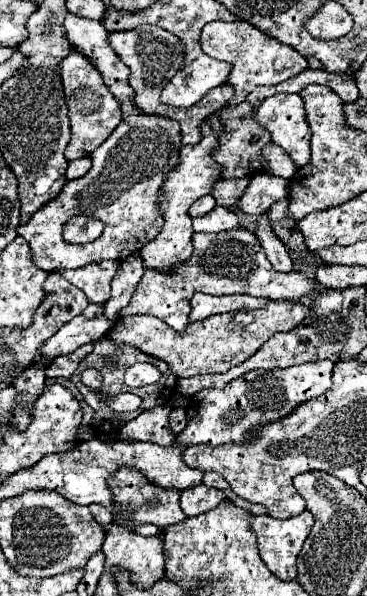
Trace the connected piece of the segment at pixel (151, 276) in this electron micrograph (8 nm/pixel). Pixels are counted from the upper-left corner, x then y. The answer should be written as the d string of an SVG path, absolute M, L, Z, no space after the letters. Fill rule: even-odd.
M235 228L235 230L219 232L219 234L193 234L193 254L191 254L191 258L185 260L181 266L173 266L169 272L145 270L145 274L143 274L143 278L141 278L141 282L139 282L139 286L137 286L137 290L135 290L135 294L133 294L133 298L131 298L131 302L129 302L129 306L125 306L125 308L121 310L121 316L127 316L127 314L155 314L155 316L161 318L167 326L171 326L175 332L181 332L181 330L185 330L185 326L189 324L189 312L191 312L191 304L189 304L189 300L191 300L191 296L193 296L195 292L207 292L207 294L217 294L217 296L223 296L223 294L249 294L249 296L267 296L267 298L271 298L271 300L301 302L301 300L305 300L307 296L311 296L311 294L315 292L315 288L317 288L315 278L309 278L309 276L305 276L303 272L297 272L297 270L293 270L293 272L289 272L289 274L285 274L285 272L277 272L277 270L269 264L269 260L267 260L267 256L265 256L265 252L263 252L263 248L261 248L257 236L255 236L253 232L249 232L249 230L245 230L245 228Z

